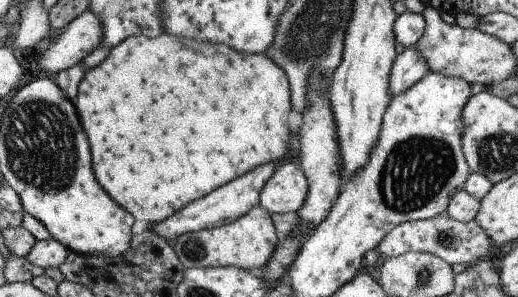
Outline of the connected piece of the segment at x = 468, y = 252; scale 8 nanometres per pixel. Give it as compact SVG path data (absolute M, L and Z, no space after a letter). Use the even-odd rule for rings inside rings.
M446 212L431 219L406 221L399 224L382 239L376 250L388 259L408 251L430 253L445 260L450 266L464 264L468 267L476 263L478 259L487 258L490 248L492 248L491 240L475 220L468 223L458 222L450 218Z

